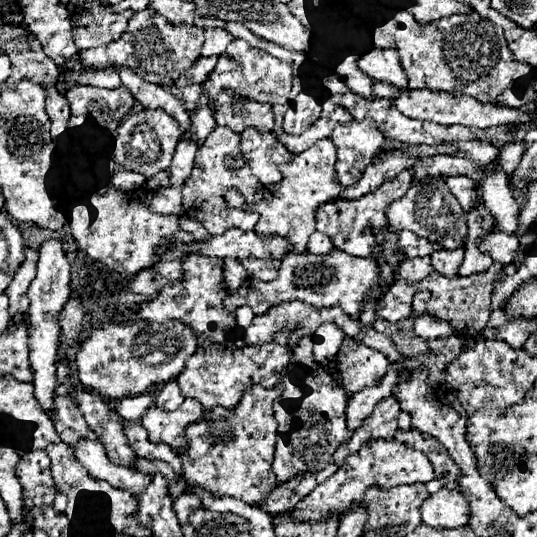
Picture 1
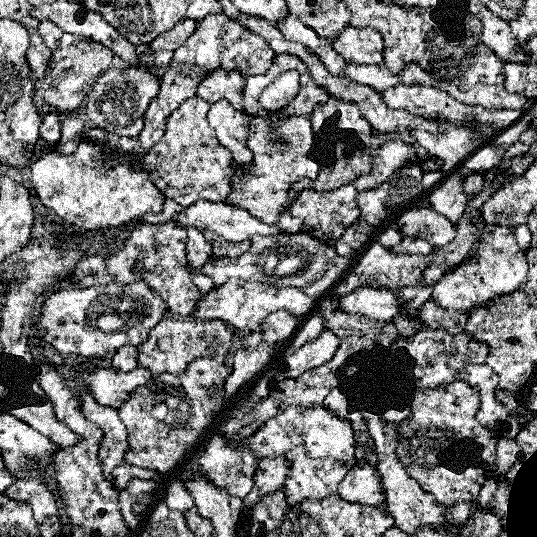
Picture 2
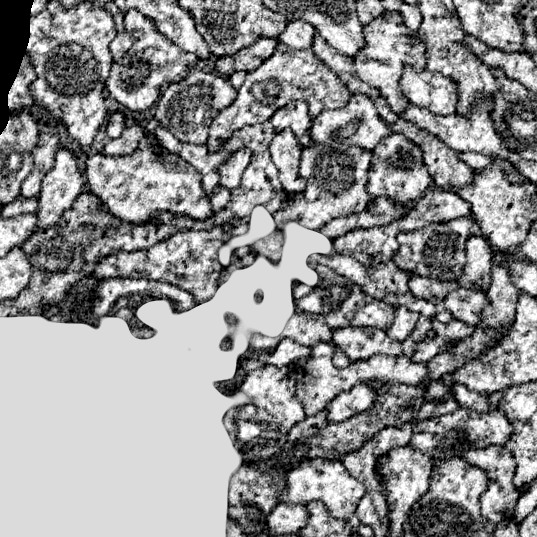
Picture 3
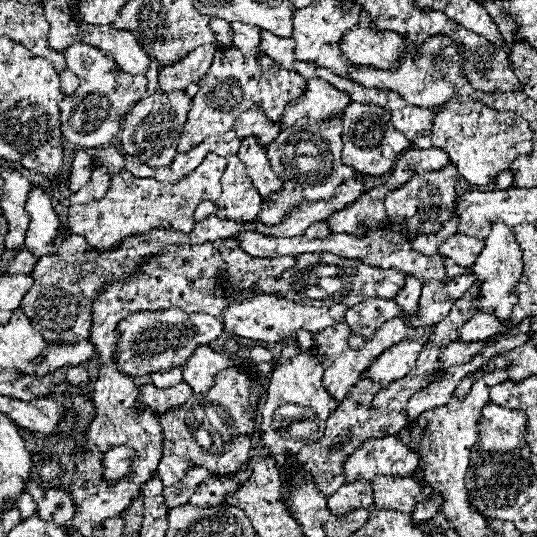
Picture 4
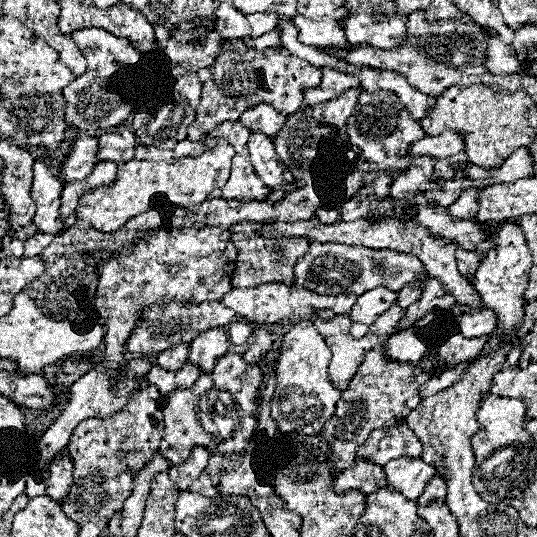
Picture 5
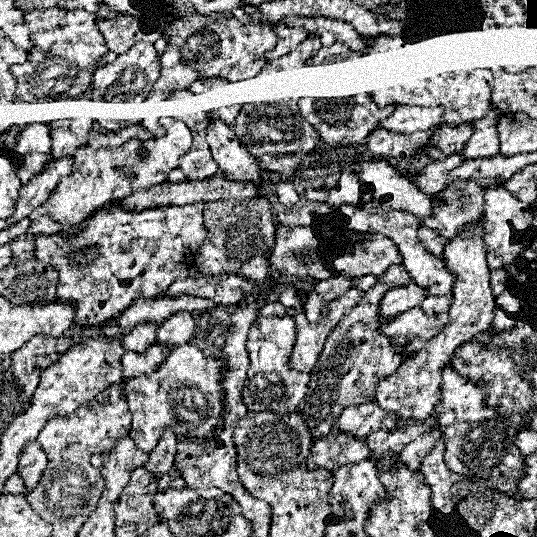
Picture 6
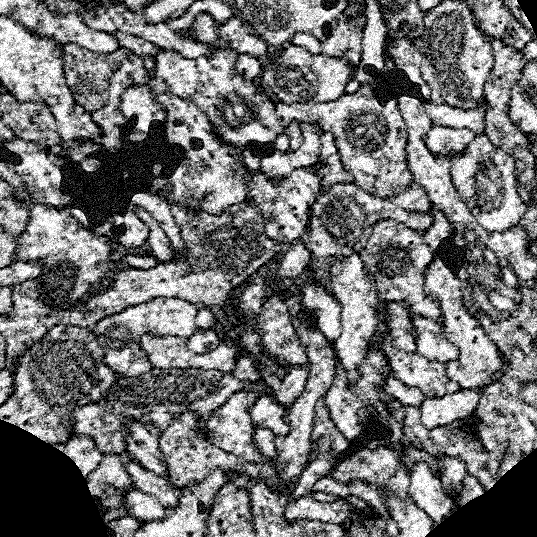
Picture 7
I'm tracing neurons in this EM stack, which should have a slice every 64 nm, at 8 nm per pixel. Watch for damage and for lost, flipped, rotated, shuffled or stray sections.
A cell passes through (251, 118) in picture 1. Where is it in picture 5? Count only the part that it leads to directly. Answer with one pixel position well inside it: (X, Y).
(262, 119)

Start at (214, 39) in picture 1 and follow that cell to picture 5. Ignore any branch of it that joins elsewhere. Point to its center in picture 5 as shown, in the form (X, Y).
(262, 23)

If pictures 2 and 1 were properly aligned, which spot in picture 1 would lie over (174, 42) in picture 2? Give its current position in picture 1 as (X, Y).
(194, 77)

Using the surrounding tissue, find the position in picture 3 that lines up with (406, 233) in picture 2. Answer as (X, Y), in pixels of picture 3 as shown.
(459, 315)

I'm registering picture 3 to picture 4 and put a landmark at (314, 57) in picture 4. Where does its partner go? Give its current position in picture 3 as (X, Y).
(365, 75)

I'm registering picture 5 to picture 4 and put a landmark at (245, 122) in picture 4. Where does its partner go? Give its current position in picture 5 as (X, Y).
(255, 110)

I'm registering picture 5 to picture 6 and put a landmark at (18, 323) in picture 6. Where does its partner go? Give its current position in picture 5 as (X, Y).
(52, 334)

